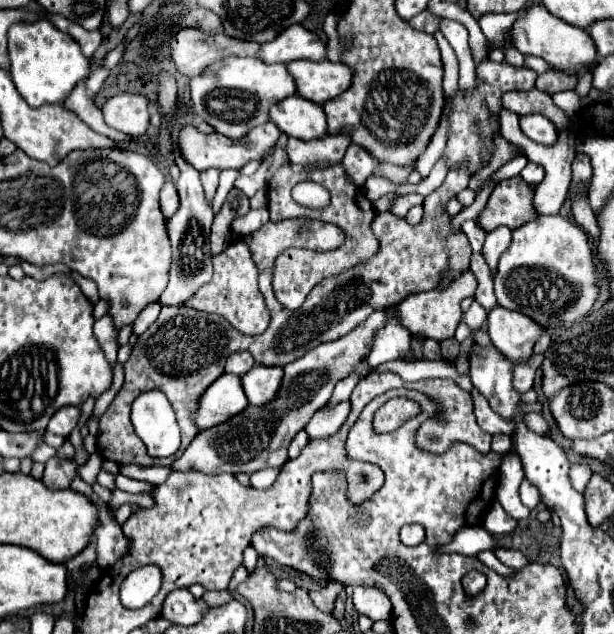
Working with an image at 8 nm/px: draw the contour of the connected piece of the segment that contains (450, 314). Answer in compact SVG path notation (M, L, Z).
M470 271L464 272L455 279L447 290L426 291L426 293L414 293L406 297L402 303L396 305L396 315L400 323L410 331L414 339L450 339L454 337L456 328L461 322L462 307L460 301L467 297L472 297L476 291L476 277Z

